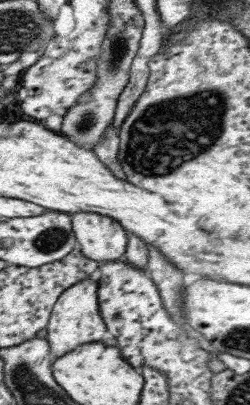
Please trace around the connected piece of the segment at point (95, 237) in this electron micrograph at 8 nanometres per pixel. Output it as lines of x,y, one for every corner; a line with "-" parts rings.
90,212
69,216
76,247
84,257
96,262
122,259
127,233
116,220

